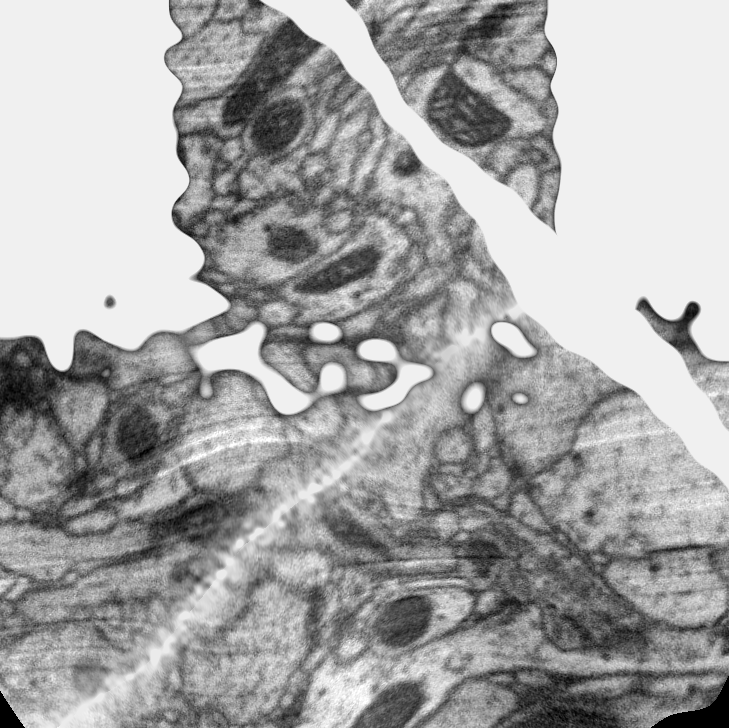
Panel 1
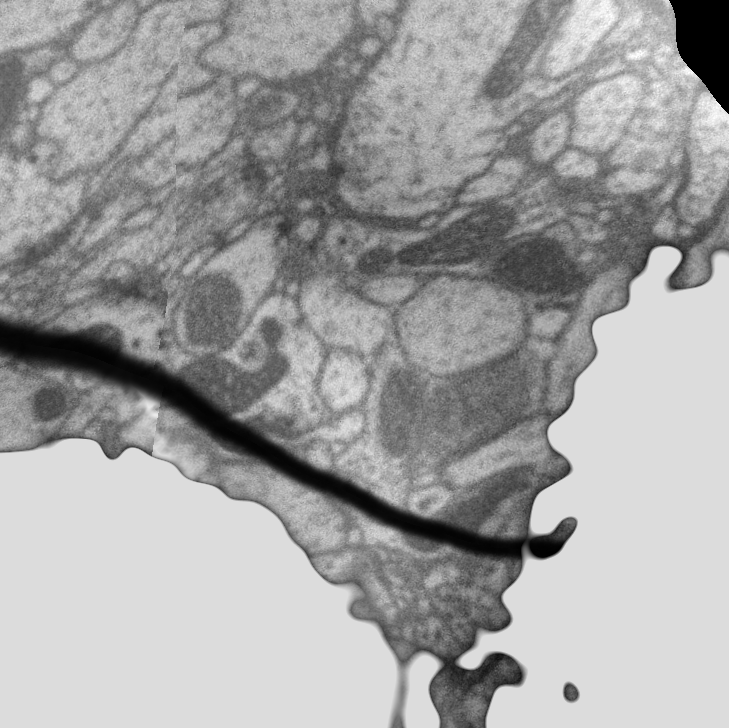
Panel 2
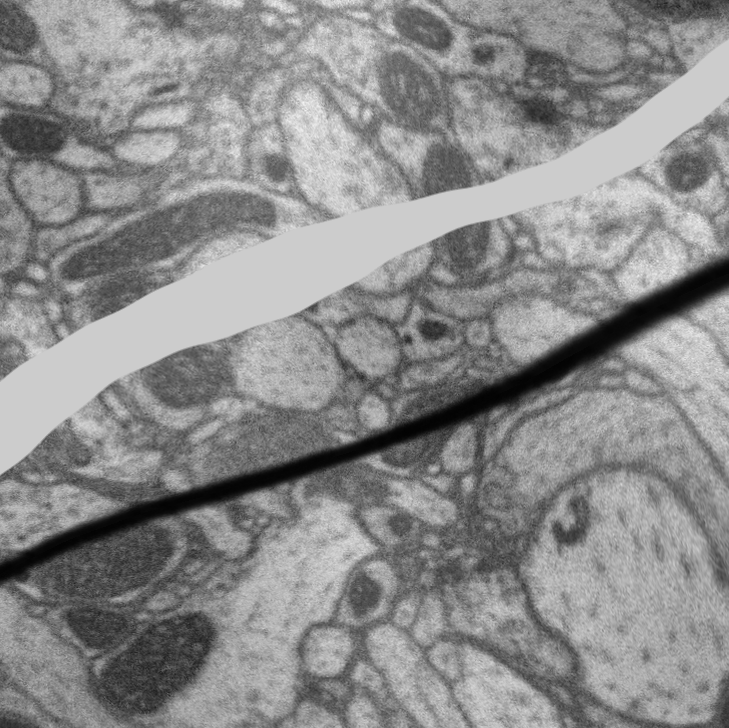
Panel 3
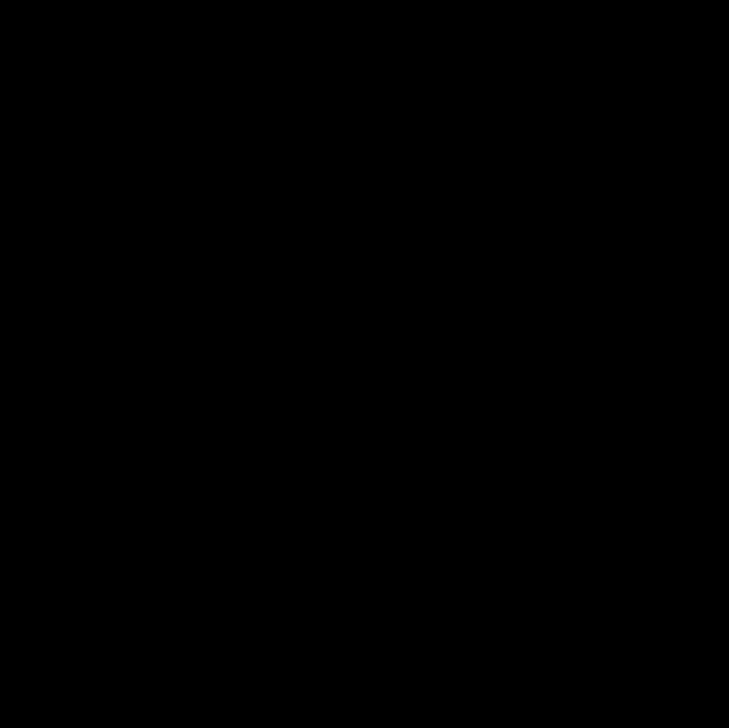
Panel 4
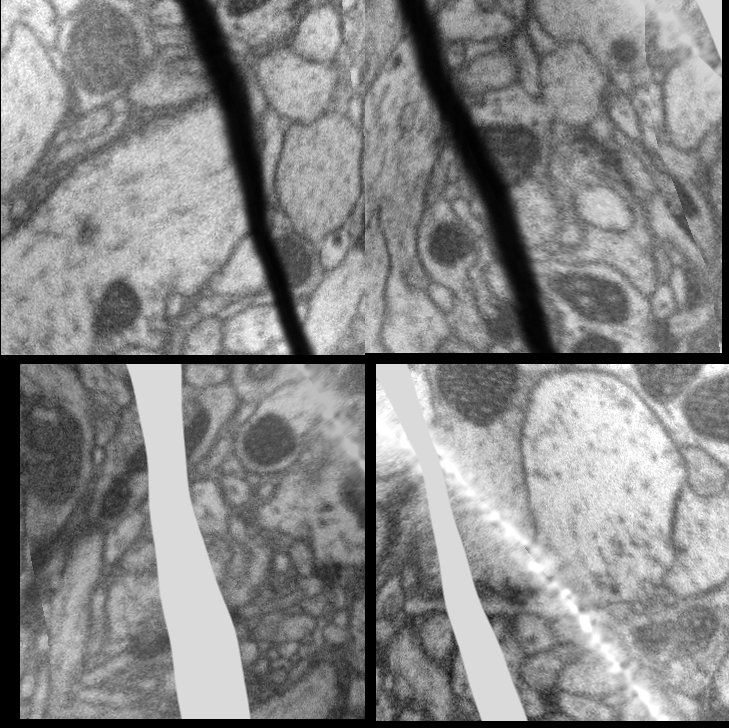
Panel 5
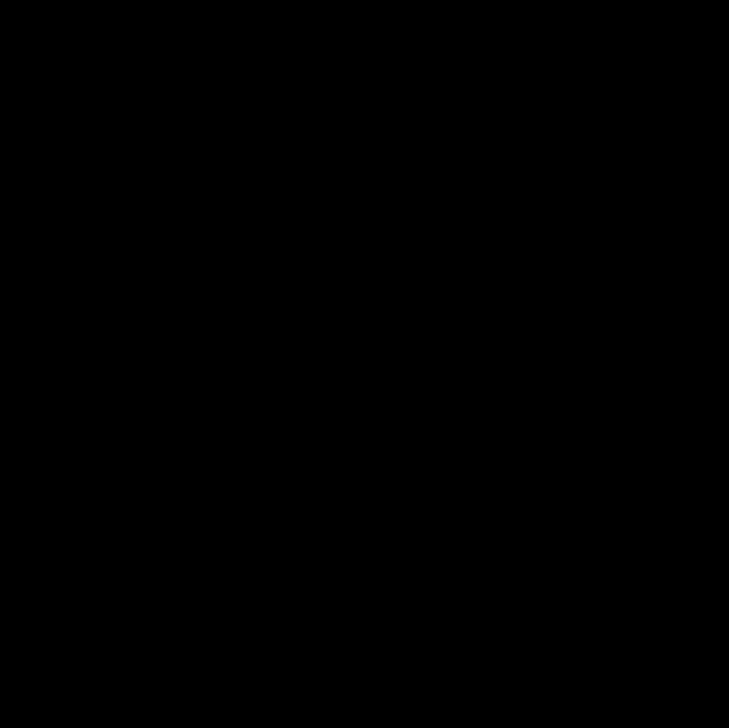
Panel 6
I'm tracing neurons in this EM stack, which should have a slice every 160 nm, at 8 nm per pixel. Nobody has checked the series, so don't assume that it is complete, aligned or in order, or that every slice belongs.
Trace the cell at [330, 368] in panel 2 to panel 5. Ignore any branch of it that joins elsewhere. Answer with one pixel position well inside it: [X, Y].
[320, 33]

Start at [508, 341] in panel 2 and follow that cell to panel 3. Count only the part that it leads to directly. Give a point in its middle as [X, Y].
[295, 365]

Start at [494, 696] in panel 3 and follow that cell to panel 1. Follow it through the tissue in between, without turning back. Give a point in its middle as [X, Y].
[682, 589]

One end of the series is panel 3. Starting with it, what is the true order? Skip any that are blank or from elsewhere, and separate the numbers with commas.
3, 2, 5, 1

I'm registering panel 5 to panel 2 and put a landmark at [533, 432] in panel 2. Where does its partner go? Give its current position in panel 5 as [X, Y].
[85, 524]

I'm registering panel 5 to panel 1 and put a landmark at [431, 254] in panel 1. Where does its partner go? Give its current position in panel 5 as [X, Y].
[651, 271]

